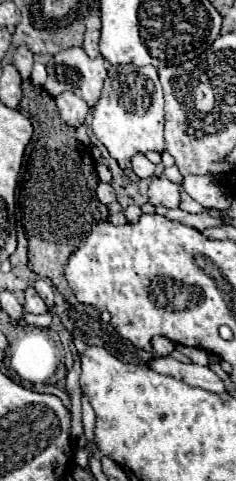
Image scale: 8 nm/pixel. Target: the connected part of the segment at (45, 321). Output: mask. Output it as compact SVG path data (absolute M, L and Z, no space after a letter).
M24 311L23 315L26 322L30 325L39 326L42 328L49 328L51 326L52 315L50 313L36 315L36 314L26 313Z

